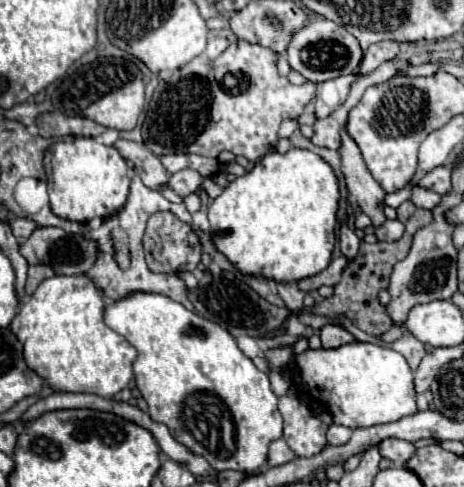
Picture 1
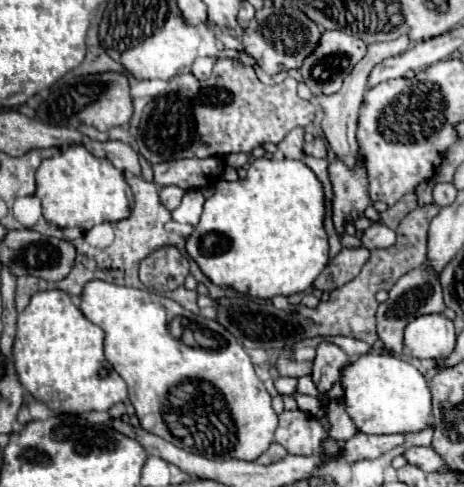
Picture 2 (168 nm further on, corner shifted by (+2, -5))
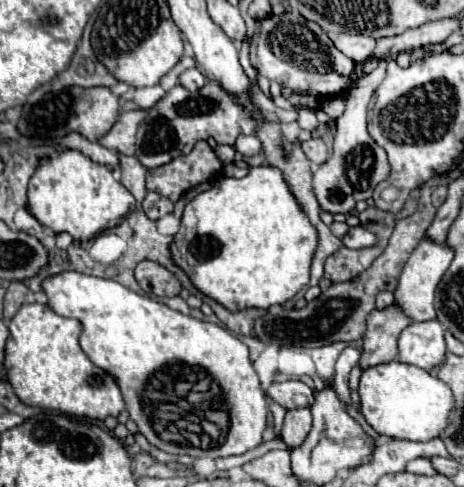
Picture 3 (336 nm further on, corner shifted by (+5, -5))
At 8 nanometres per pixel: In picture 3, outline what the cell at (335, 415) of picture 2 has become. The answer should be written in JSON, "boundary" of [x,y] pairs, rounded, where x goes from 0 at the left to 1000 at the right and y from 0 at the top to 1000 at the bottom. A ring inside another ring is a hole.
{"boundary":[[[752,708],[752,713],[739,717],[739,725],[726,737],[726,749],[722,749],[722,807],[735,819],[735,828],[756,828],[748,778],[752,778],[752,762],[769,749],[774,733],[778,733],[778,721],[765,708]]]}

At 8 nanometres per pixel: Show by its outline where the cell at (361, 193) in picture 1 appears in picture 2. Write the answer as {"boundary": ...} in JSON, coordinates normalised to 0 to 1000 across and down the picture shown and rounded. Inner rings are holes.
{"boundary":[[[862,76],[853,84],[832,84],[832,88],[802,88],[793,92],[793,109],[789,117],[763,138],[763,146],[741,162],[741,175],[728,191],[720,195],[690,195],[690,199],[677,199],[672,207],[685,211],[698,228],[698,244],[694,244],[694,265],[698,265],[698,277],[703,277],[703,290],[711,294],[711,306],[720,310],[724,326],[737,331],[746,343],[763,347],[772,343],[776,335],[776,318],[772,318],[772,294],[767,294],[767,244],[772,244],[772,220],[780,211],[780,195],[789,187],[789,175],[793,175],[793,154],[797,146],[828,121],[836,117],[849,117],[858,109],[871,109],[875,101],[884,97],[884,84]]]}

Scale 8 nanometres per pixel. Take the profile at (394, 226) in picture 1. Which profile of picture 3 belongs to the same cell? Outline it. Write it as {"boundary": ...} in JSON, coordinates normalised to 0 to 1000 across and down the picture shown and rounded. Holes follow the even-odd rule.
{"boundary":[[[769,462],[769,466],[752,466],[752,474],[735,487],[735,499],[748,511],[782,511],[782,507],[800,507],[804,499],[813,499],[813,487],[787,466]]]}

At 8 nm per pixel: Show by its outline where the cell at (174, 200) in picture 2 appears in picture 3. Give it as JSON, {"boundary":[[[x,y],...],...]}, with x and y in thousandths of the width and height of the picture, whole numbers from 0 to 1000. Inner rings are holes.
{"boundary":[[[321,392],[313,400],[313,409],[308,409],[308,433],[313,433],[313,441],[321,450],[338,454],[343,446],[351,446],[351,441],[360,441],[360,437],[373,433],[373,417],[364,409],[356,409],[356,405]]]}

